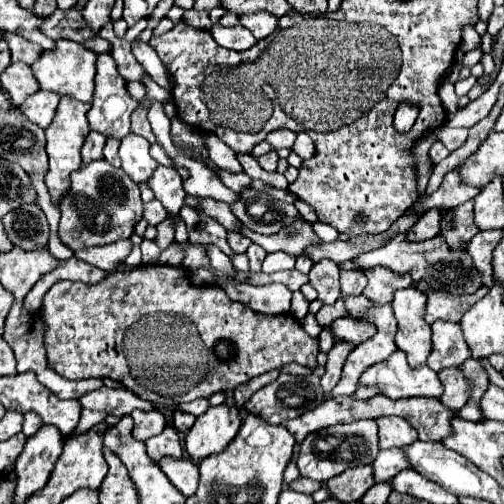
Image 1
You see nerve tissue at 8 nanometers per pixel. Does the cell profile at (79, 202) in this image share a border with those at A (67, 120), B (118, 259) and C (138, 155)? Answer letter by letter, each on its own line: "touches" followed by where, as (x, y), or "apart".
A: touches (70, 184)
B: touches (102, 245)
C: touches (129, 176)

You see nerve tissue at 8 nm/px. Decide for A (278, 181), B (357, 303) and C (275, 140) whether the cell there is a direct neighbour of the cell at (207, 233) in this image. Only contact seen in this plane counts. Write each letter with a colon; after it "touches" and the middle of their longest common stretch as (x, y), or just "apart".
A: apart
B: apart
C: apart

